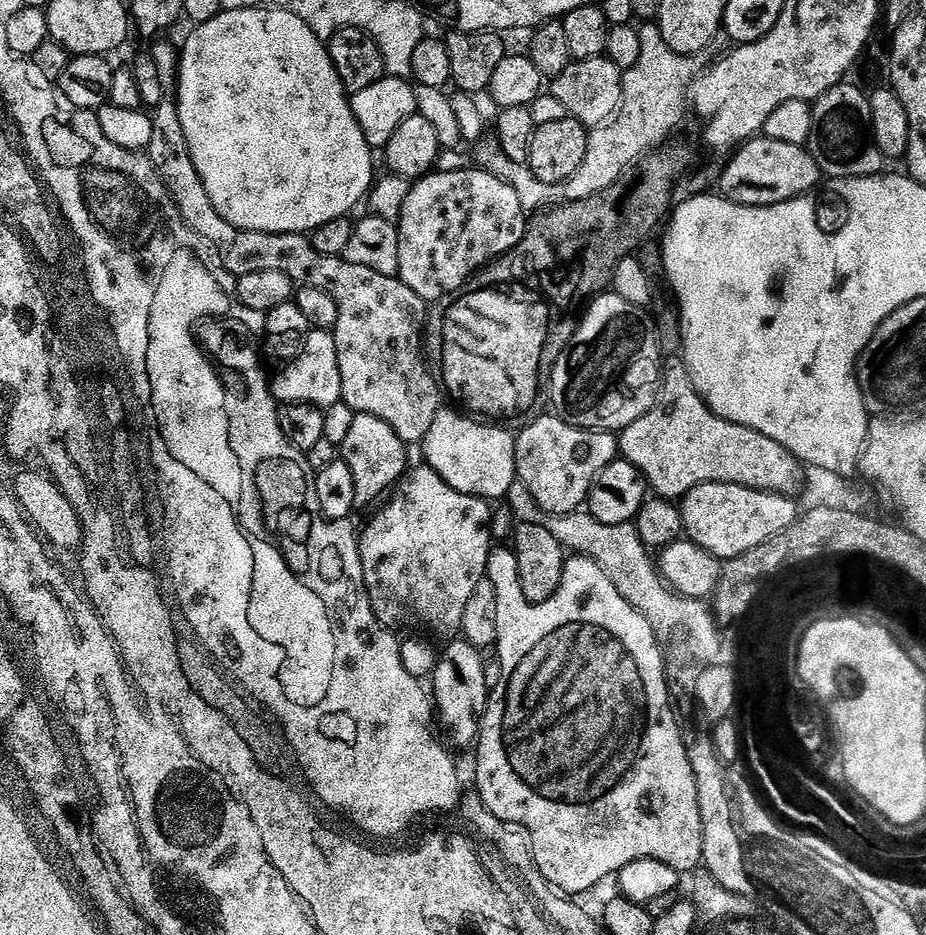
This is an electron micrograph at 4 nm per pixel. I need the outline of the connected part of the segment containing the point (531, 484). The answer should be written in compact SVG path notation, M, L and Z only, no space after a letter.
M555 414L539 416L532 424L519 429L516 436L519 483L526 485L530 494L534 494L541 510L559 516L585 507L593 484L617 456L618 440L613 433L575 428Z

